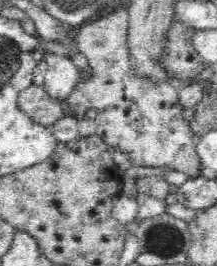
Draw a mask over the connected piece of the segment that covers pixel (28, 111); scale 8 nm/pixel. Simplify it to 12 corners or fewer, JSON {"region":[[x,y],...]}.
{"region":[[31,84],[17,96],[19,109],[34,122],[52,126],[62,102]]}

